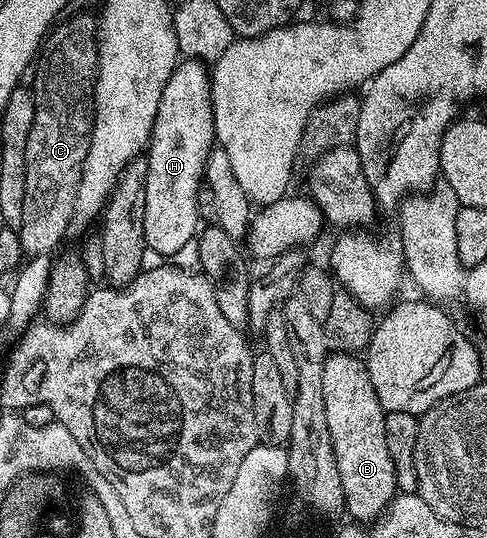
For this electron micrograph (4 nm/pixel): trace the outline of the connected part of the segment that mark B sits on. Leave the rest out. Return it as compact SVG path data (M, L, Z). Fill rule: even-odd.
M352 352L327 355L322 367L322 393L324 414L328 414L328 434L332 438L332 450L336 454L336 470L340 470L340 482L346 495L345 511L351 512L358 522L377 521L396 495L398 475L394 473L392 454L388 454L388 438L384 434L386 412L372 386L365 359Z

